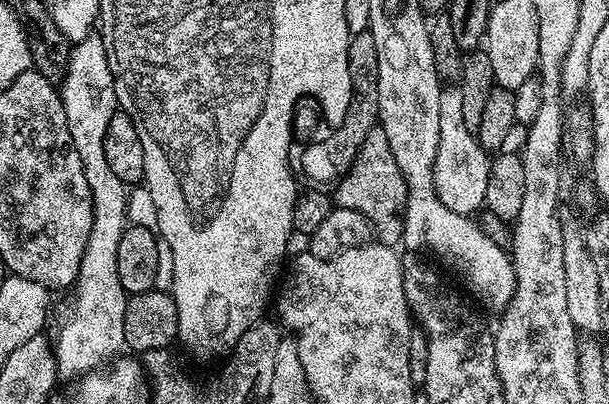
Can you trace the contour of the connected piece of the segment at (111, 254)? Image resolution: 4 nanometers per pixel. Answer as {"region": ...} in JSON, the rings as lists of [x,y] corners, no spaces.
{"region":[[[92,33],[84,41],[80,41],[79,43],[75,43],[75,44],[73,44],[73,46],[71,46],[70,56],[68,57],[68,65],[66,66],[66,76],[64,76],[64,78],[62,79],[61,84],[60,84],[60,94],[62,97],[62,104],[64,105],[64,113],[66,114],[66,120],[68,121],[68,133],[72,133],[72,145],[76,145],[76,153],[80,153],[80,163],[82,165],[84,165],[84,177],[88,177],[88,189],[90,190],[90,196],[92,197],[92,201],[94,202],[94,220],[92,221],[92,233],[88,237],[88,245],[84,249],[84,257],[80,261],[80,269],[78,270],[78,281],[72,291],[72,294],[74,294],[74,308],[71,309],[70,316],[68,316],[66,319],[66,324],[64,324],[63,327],[59,329],[58,340],[55,338],[52,343],[53,355],[54,355],[54,358],[57,360],[57,370],[59,372],[61,372],[62,375],[64,373],[66,375],[75,375],[75,377],[78,377],[78,376],[81,376],[83,373],[90,373],[90,372],[93,372],[95,369],[98,369],[98,368],[93,368],[93,367],[100,366],[101,363],[105,361],[105,359],[111,358],[110,360],[113,360],[115,358],[114,353],[120,347],[123,348],[123,345],[126,342],[126,338],[124,337],[124,309],[126,308],[126,301],[128,298],[128,292],[120,285],[120,277],[118,276],[118,270],[116,269],[116,249],[120,245],[120,237],[122,236],[122,232],[128,223],[128,187],[127,187],[127,184],[124,184],[120,181],[120,177],[116,177],[116,173],[112,173],[111,167],[108,166],[108,161],[104,158],[104,133],[106,133],[108,131],[108,121],[110,121],[112,119],[112,117],[114,116],[114,114],[116,114],[116,100],[114,97],[114,78],[112,77],[112,69],[108,65],[108,53],[104,49],[104,41],[102,40],[101,34]]]}

